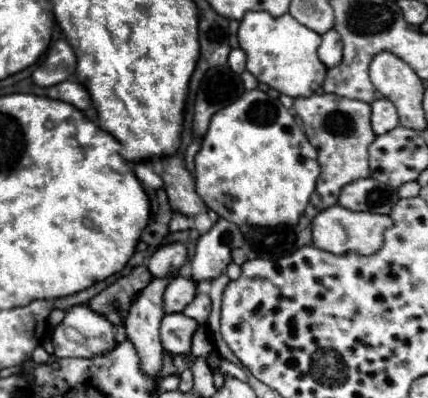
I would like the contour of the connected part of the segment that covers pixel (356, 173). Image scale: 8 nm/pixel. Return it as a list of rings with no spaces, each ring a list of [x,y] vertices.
[[[311,94],[307,98],[295,98],[295,114],[303,120],[305,134],[309,142],[319,152],[319,166],[321,174],[317,178],[317,188],[311,196],[311,204],[317,210],[329,208],[337,204],[339,190],[345,184],[351,184],[361,178],[369,178],[369,162],[367,162],[367,148],[375,140],[375,134],[369,124],[371,108],[367,102],[361,100],[349,100],[335,94]]]

